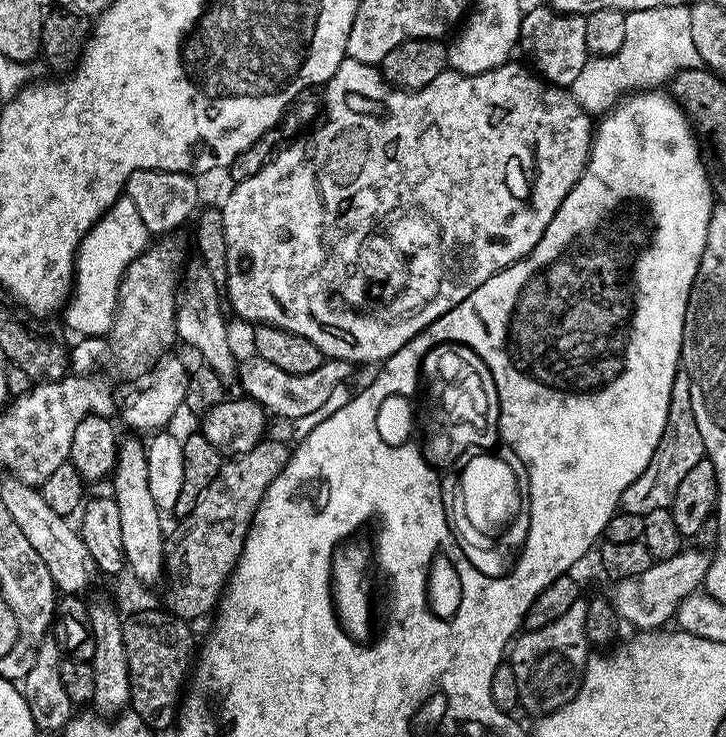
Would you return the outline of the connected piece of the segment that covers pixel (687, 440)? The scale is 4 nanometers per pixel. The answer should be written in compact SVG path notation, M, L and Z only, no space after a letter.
M681 370L674 378L666 430L654 450L654 458L650 458L643 474L633 484L626 486L620 499L620 508L630 514L643 517L650 514L650 510L671 508L674 494L678 494L678 486L682 478L686 478L686 473L692 467L698 466L698 462L703 459L705 459L705 454L702 434L698 434L698 422L694 422L694 405L690 403L690 374Z

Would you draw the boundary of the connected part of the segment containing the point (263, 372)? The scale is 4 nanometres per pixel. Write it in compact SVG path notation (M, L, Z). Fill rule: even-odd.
M255 354L249 356L249 360L241 359L238 364L238 381L240 380L240 386L245 391L243 393L247 399L261 404L265 412L273 417L281 416L285 422L305 417L319 409L330 396L330 390L338 383L347 381L348 375L354 372L353 365L347 360L328 358L322 366L318 366L318 370L310 370L310 374L290 374L274 366L274 362L266 362L266 358Z

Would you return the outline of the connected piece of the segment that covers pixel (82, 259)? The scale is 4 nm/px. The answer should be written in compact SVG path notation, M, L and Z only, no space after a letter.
M126 194L116 199L114 206L85 234L76 249L76 275L72 282L72 294L66 301L62 317L80 338L89 336L107 337L112 331L119 302L119 284L127 267L149 248L150 234L146 222L130 202Z

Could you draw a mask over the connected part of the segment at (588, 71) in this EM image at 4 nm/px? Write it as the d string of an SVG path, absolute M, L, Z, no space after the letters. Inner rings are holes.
M665 4L662 7L625 13L625 41L621 49L614 55L589 57L586 66L570 86L575 100L589 114L598 116L614 108L620 96L629 92L659 89L682 69L703 67L698 46L690 33L688 9L687 5Z

